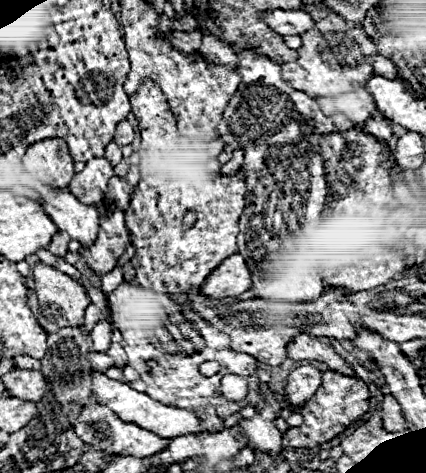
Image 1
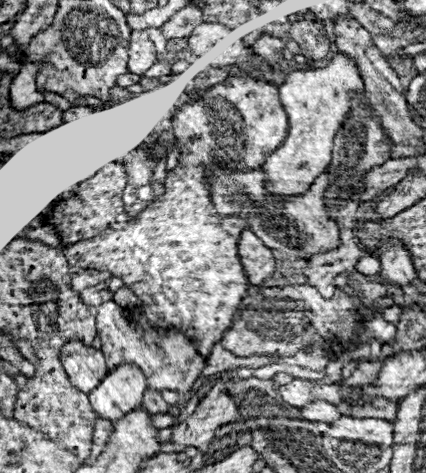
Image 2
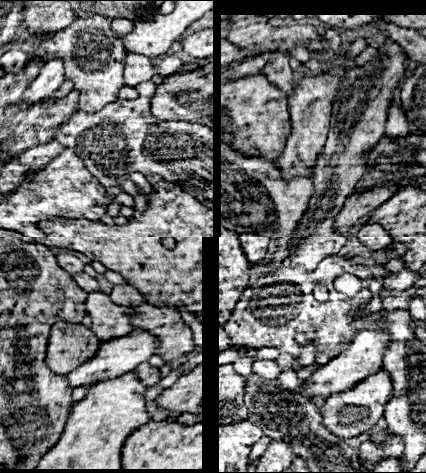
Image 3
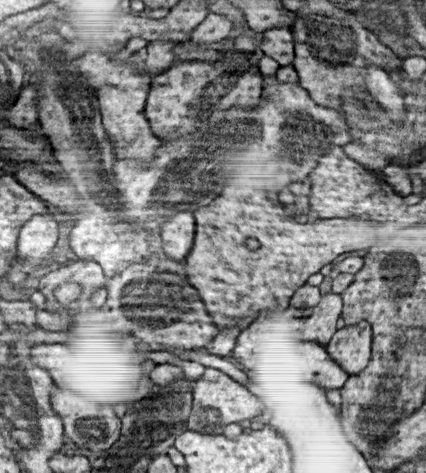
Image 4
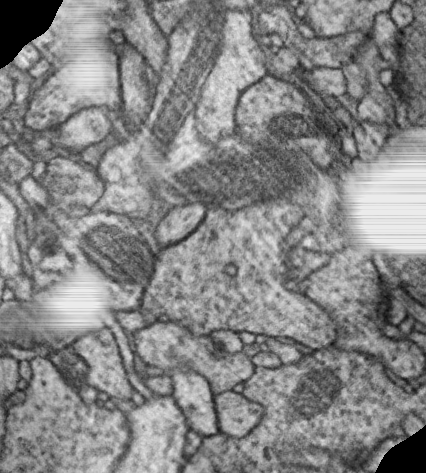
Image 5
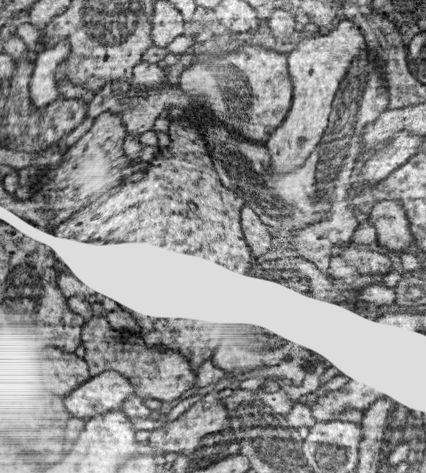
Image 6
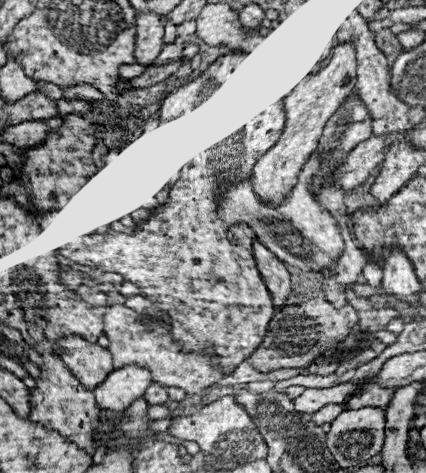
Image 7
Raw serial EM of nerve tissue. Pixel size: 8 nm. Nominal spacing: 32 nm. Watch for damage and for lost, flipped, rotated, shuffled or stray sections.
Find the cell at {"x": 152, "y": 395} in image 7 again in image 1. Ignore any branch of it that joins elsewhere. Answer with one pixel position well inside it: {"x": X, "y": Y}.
{"x": 59, "y": 247}

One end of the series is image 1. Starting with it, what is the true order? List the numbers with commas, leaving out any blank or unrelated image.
1, 3, 4, 5, 6, 2, 7

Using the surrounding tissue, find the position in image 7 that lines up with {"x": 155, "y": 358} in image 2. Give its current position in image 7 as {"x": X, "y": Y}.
{"x": 172, "y": 362}

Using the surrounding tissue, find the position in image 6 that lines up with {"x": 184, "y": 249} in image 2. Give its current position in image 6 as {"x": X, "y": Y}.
{"x": 200, "y": 215}

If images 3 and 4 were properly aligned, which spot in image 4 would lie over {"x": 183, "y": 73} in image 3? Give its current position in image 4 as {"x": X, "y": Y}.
{"x": 234, "y": 52}

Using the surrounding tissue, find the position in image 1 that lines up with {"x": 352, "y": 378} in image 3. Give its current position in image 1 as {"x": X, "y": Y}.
{"x": 138, "y": 416}

